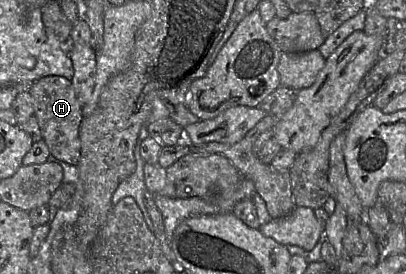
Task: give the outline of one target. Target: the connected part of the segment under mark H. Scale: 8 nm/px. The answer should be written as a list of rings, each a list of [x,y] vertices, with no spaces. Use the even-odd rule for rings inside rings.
[[[70,37],[65,47],[69,49],[73,62],[73,78],[46,76],[30,84],[27,89],[34,99],[34,115],[51,155],[67,164],[77,165],[81,153],[79,129],[83,119],[82,106],[88,103],[94,90],[97,64],[95,50],[90,45],[72,44]]]

